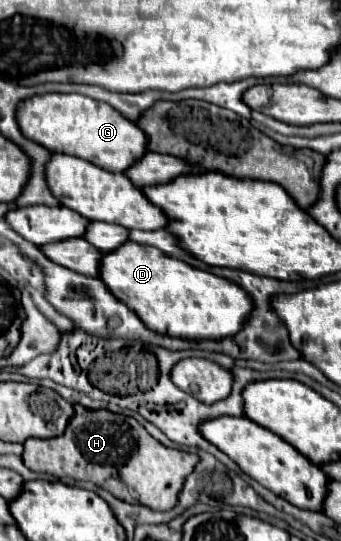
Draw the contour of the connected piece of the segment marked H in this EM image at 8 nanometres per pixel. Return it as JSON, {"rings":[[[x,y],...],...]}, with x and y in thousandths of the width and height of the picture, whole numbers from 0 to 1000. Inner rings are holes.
{"rings":[[[223,747],[217,758],[223,765],[199,780],[199,791],[182,806],[147,813],[88,810],[70,817],[65,850],[94,872],[147,876],[164,884],[211,884],[229,891],[258,887],[311,906],[311,858],[370,858],[364,872],[352,872],[358,861],[340,865],[346,876],[334,876],[334,887],[317,891],[323,906],[346,906],[370,924],[393,924],[446,943],[487,946],[522,932],[522,909],[534,906],[545,880],[569,869],[569,858],[581,858],[581,839],[487,828],[387,769],[323,758],[258,758],[235,747]]]}

